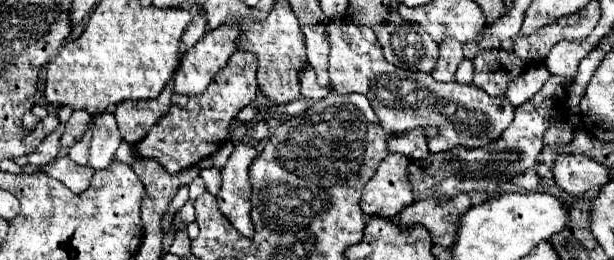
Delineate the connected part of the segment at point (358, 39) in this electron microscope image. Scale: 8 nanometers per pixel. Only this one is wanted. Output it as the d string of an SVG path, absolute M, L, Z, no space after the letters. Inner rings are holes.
M329 22L327 26L331 56L329 76L331 88L321 88L315 80L313 68L307 64L301 74L301 96L307 100L321 100L329 92L345 94L359 92L369 94L369 102L385 132L405 132L411 128L429 128L429 152L445 152L457 146L483 148L503 134L511 124L515 106L505 96L489 96L473 84L437 82L423 72L407 72L389 64L377 42L377 36L367 26L355 26L351 22Z

